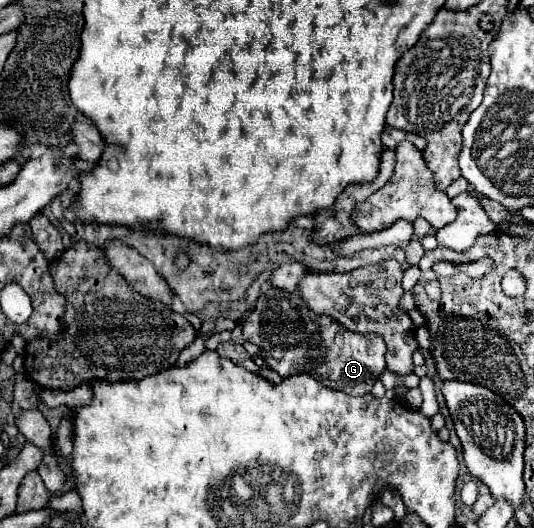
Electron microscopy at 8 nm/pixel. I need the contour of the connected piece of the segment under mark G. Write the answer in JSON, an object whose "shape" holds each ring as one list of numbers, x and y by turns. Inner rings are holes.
{"shape":[[270,289,258,297,258,309,248,315,242,335,266,353,264,361,280,377,308,373,328,389,348,395,370,393,376,377,386,369,386,343,380,335,348,331,328,315,310,313,298,295,282,289]]}

